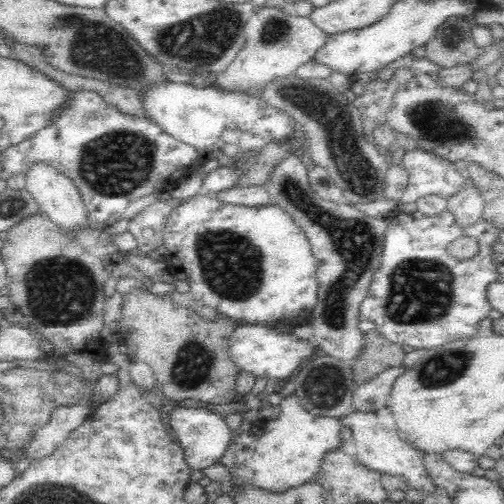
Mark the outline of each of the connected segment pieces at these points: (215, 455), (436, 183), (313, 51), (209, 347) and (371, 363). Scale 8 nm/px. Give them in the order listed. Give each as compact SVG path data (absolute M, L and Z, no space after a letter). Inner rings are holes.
M173 406L168 411L167 420L186 453L186 460L194 470L202 470L220 463L234 438L232 428L226 423L225 417L206 408L174 408Z
M418 146L404 153L401 165L408 170L409 183L400 202L416 202L427 194L447 197L463 181L463 174L457 172L450 160Z
M284 3L257 7L246 22L245 34L246 45L230 64L229 70L212 78L214 82L220 82L224 90L230 92L248 92L254 86L266 84L268 79L294 72L302 62L310 61L310 58L314 60L318 50L324 49L330 38L333 38L315 24L310 15L294 15L284 9Z
M141 281L136 286L132 286L126 294L121 294L122 302L119 304L120 317L118 322L118 338L122 338L125 345L125 358L130 362L145 362L152 368L156 377L156 384L161 388L161 394L168 398L196 398L202 402L226 402L226 398L234 396L232 384L236 378L236 368L234 361L230 360L228 353L228 345L230 335L233 333L234 322L230 322L228 317L217 316L206 318L202 312L190 308L190 306L182 306L178 302L174 302L172 298L158 294L152 289L148 281ZM214 382L214 396L190 396L190 388L202 388L202 386L210 386Z
M377 328L365 332L366 348L351 365L358 382L364 383L380 374L388 367L395 367L403 363L406 350L386 338Z

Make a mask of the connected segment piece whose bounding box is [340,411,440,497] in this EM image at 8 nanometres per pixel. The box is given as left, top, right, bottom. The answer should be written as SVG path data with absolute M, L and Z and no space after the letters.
M360 412L340 418L344 426L352 428L352 440L355 442L355 457L362 464L379 473L396 476L402 483L404 489L420 490L426 497L427 495L438 494L440 486L430 478L427 473L425 463L417 451L404 436L398 431L390 431L382 427L380 420L375 412Z

